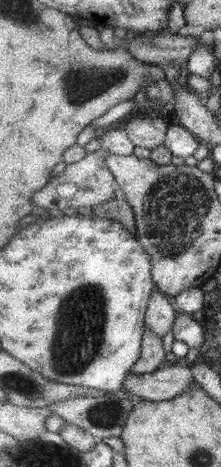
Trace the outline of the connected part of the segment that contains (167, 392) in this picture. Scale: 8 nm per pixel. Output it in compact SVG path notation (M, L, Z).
M179 361L167 364L155 373L128 375L121 392L128 397L136 395L153 402L169 401L189 389L191 383L195 381L189 365Z

